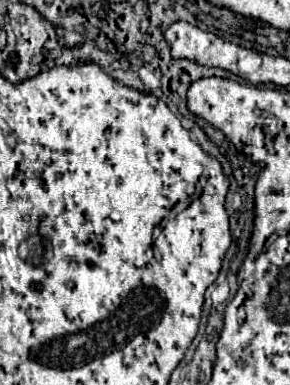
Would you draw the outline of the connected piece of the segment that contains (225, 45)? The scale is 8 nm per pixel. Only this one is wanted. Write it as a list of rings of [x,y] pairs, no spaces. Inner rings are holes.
[[[176,21],[164,31],[164,39],[170,45],[174,59],[190,59],[198,65],[220,67],[234,73],[234,57],[238,57],[238,45],[222,41],[220,37],[206,33],[186,21]]]

